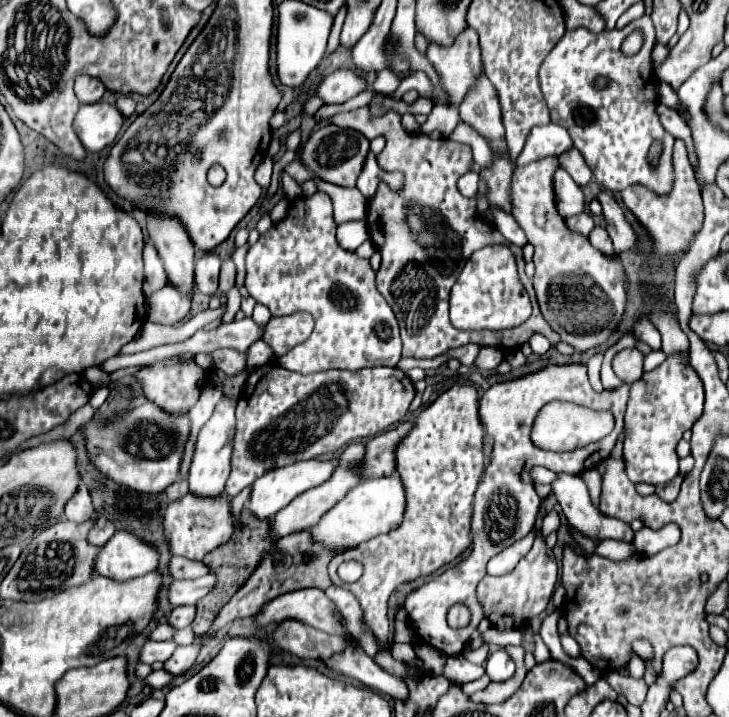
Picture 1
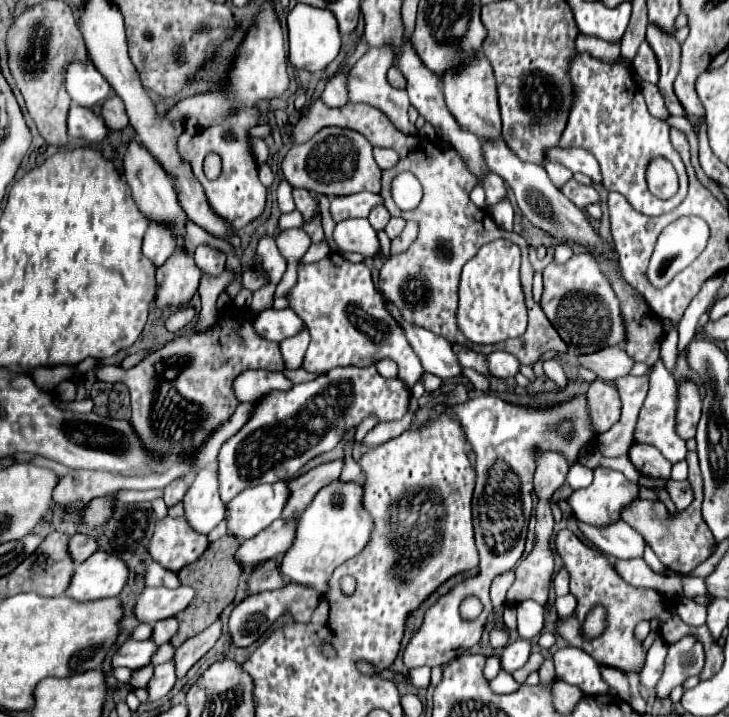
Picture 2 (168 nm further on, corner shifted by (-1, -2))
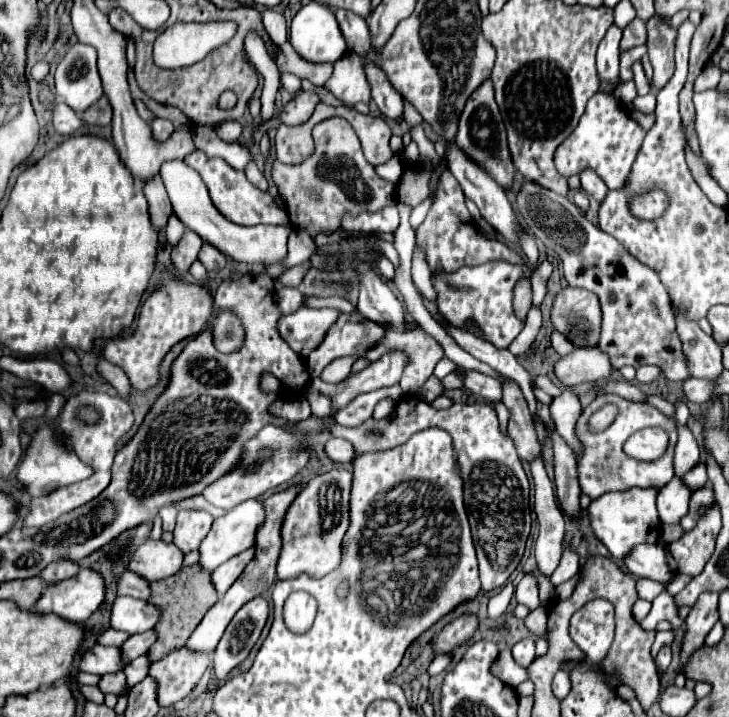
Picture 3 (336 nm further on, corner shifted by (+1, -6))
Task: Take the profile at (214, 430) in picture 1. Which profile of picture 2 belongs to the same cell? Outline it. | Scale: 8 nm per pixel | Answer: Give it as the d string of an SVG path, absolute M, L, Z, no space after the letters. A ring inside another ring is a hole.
M202 469L186 491L182 503L188 525L196 533L210 533L226 515L226 505L218 495L216 469Z

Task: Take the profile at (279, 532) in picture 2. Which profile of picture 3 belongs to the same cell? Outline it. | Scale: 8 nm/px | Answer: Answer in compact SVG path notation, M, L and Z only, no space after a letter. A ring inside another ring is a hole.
M250 547L250 549L246 549L244 553L240 553L240 555L228 559L226 563L222 563L222 565L212 573L214 587L216 587L216 591L218 591L220 595L224 595L224 593L232 587L232 583L242 575L244 567L252 561L254 555L256 555L256 547Z

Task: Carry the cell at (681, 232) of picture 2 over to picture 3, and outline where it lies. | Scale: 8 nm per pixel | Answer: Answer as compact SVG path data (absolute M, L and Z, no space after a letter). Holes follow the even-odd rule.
M524 181L516 191L516 205L522 225L538 237L544 247L554 251L562 263L564 279L572 287L590 289L602 303L602 335L598 347L610 355L614 369L624 365L642 367L658 365L672 381L686 381L688 369L684 363L676 321L668 293L654 269L640 265L616 239L592 225L570 199L554 195L550 189L534 181Z

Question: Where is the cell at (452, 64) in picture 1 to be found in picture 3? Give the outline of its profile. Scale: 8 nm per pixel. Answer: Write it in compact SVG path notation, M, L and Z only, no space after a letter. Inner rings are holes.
M486 79L466 101L464 111L458 121L458 133L456 133L456 143L464 153L468 153L474 161L480 161L480 165L506 189L512 185L514 177L514 165L512 157L508 153L508 143L506 143L506 129L498 111L498 105L494 101L494 87L492 81Z

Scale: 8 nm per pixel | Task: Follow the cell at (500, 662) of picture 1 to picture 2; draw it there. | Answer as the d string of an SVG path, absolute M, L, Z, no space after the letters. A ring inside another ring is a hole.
M516 639L512 643L508 643L500 655L500 661L502 661L502 669L508 671L508 673L514 673L516 669L520 669L528 657L530 657L530 651L532 651L532 645L530 641L526 639Z

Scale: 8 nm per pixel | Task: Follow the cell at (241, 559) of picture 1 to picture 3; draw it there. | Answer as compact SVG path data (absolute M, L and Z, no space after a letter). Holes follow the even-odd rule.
M194 563L194 565L182 567L180 573L172 575L168 579L154 581L152 583L152 597L148 601L162 605L162 609L164 609L164 617L160 619L160 625L156 625L158 641L150 649L152 661L158 661L160 657L168 655L170 651L186 645L188 637L198 627L198 623L202 621L206 611L218 601L218 591L212 585L212 573L202 569L200 563Z

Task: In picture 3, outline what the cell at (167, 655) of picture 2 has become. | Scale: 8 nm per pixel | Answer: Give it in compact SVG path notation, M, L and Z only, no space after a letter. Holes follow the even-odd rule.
M142 655L142 657L134 659L134 661L128 665L128 669L124 671L124 673L126 673L126 677L128 677L128 687L132 687L132 685L140 683L140 681L148 675L150 665L152 665L152 661L150 661L150 657L148 657L148 655Z

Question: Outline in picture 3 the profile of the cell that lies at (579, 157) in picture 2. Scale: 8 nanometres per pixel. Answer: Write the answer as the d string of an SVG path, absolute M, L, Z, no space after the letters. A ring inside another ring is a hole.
M584 169L582 173L580 173L580 183L582 183L582 189L590 195L590 197L594 197L598 203L606 197L606 193L608 193L608 187L604 185L604 181L600 179L600 177L596 177L596 171L592 171L592 169Z

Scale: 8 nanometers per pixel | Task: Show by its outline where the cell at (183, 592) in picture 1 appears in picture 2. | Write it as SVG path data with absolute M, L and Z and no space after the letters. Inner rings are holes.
M180 585L178 589L166 587L146 587L134 601L134 617L140 623L156 623L168 617L174 617L182 611L194 597L192 587Z

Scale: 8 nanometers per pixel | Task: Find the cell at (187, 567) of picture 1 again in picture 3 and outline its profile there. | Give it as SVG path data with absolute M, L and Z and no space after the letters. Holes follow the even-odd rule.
M126 571L118 581L118 595L132 595L138 599L148 599L152 595L150 581L134 571Z

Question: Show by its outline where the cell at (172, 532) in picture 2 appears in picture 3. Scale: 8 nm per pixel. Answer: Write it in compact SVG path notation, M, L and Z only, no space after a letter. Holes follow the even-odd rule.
M146 539L134 553L128 569L142 573L148 581L166 579L178 573L184 561L184 553L174 543L164 543L162 539Z

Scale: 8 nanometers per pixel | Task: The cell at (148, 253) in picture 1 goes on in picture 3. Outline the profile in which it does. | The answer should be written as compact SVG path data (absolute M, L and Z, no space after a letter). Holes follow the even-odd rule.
M154 177L152 181L144 183L142 189L144 189L144 195L148 199L150 221L156 227L158 235L162 235L164 229L166 229L168 219L174 215L174 209L172 209L172 203L170 203L168 195L166 195L166 189L164 189L160 177Z

